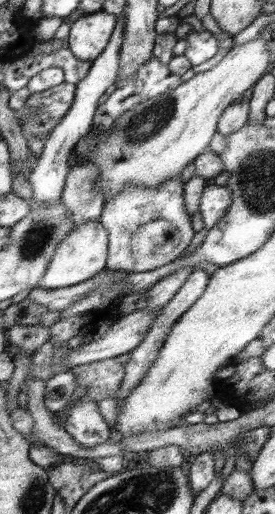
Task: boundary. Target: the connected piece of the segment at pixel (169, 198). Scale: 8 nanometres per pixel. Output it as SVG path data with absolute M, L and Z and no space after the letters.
M181 178L164 182L160 186L144 188L142 186L128 186L116 194L116 198L108 198L99 218L108 229L109 245L106 269L110 272L124 271L128 273L142 273L156 270L182 257L184 250L193 242L195 232L192 229L192 216L184 208L184 190Z

